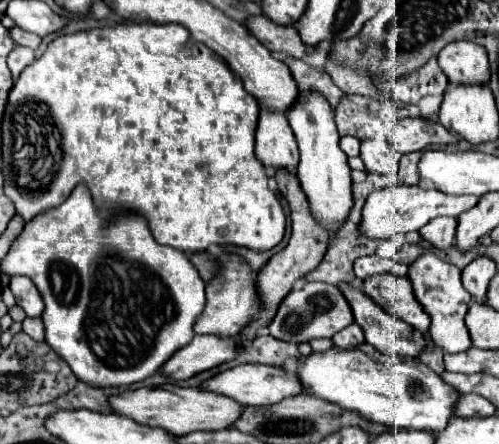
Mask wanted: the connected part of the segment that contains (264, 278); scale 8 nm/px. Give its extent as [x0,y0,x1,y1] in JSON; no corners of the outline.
[239,170,329,342]

